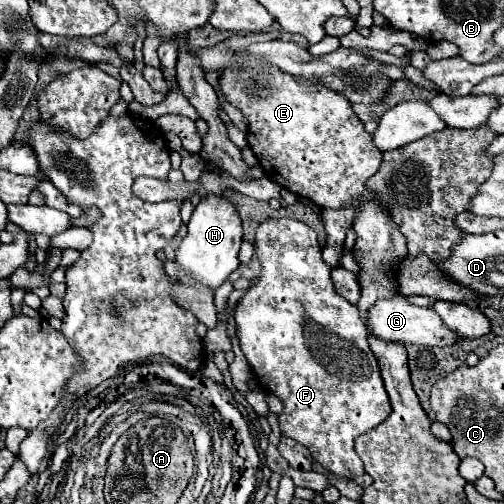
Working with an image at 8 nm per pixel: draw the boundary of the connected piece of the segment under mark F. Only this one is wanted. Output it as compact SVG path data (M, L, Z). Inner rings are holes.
M267 218L257 228L255 252L261 262L261 274L235 308L241 350L259 386L273 392L285 404L279 416L281 432L307 446L311 456L331 474L343 478L361 476L363 462L355 452L355 438L379 426L391 414L377 360L367 344L367 326L357 306L345 302L333 290L331 268L321 260L317 234L307 224L291 218Z

